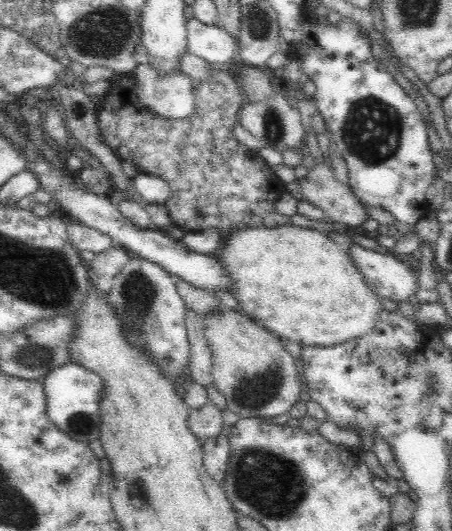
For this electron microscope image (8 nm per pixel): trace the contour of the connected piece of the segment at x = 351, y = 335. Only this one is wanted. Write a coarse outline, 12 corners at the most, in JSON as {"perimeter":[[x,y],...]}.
{"perimeter":[[290,223],[215,257],[238,307],[302,346],[361,337],[384,309],[349,251]]}

